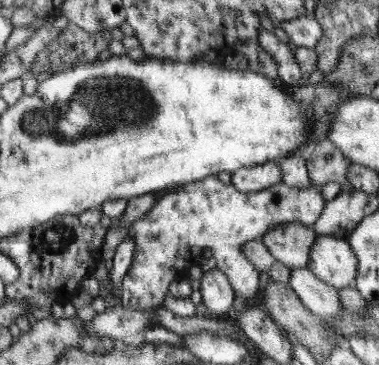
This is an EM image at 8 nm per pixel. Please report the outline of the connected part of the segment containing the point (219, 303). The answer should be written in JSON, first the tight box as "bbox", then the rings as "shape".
{"bbox":[199,267,236,315],"shape":[[[218,267],[203,274],[199,290],[209,315],[226,315],[236,303],[235,292],[227,276]]]}

